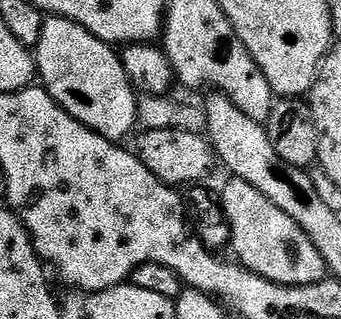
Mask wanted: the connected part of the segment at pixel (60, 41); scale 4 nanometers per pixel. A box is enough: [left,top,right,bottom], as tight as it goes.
[34,17,138,144]

